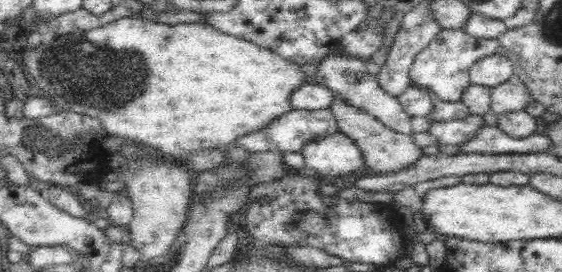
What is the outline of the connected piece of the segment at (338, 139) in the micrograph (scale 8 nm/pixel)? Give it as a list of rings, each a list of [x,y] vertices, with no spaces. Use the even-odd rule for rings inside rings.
[[[343,133],[314,138],[299,149],[305,170],[323,176],[345,176],[353,174],[366,164],[361,150]]]

